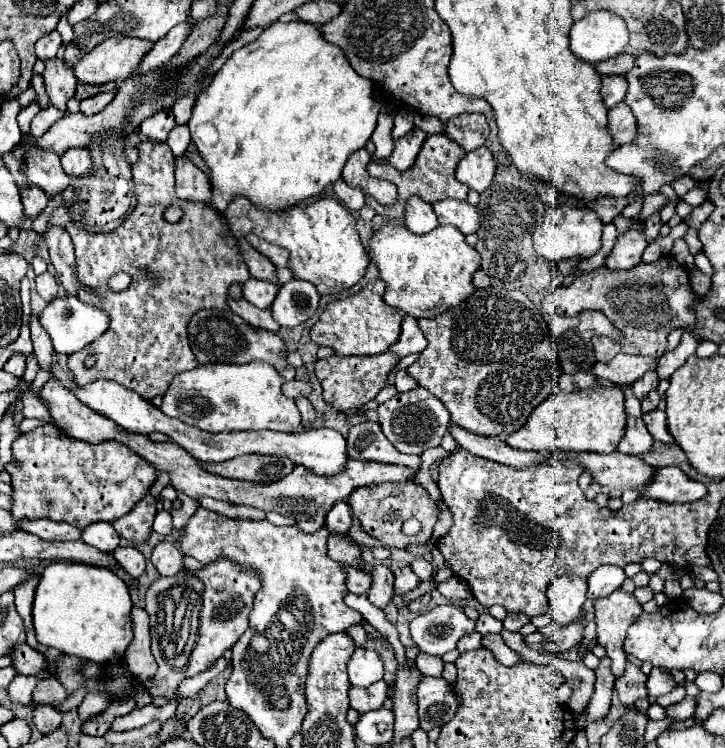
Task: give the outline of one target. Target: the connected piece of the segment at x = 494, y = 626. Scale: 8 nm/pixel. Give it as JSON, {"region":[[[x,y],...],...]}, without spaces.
{"region":[[[488,612],[480,614],[480,618],[476,620],[476,632],[486,636],[486,634],[494,634],[494,632],[500,632],[502,630],[502,622],[492,618]]]}

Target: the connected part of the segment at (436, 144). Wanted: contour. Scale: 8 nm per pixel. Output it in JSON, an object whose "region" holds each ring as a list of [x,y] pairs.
{"region":[[[432,134],[426,138],[414,166],[406,172],[398,172],[396,168],[390,168],[390,164],[386,162],[380,162],[380,160],[372,160],[368,164],[368,174],[374,176],[374,178],[384,178],[384,180],[390,180],[392,184],[396,184],[398,188],[398,198],[396,198],[396,204],[394,206],[382,206],[378,204],[372,196],[366,196],[366,204],[372,206],[378,214],[382,214],[386,220],[402,220],[404,218],[404,204],[410,196],[422,196],[426,202],[434,204],[434,202],[440,202],[440,200],[446,200],[446,198],[458,198],[458,200],[466,200],[466,194],[468,194],[468,188],[462,186],[456,176],[454,176],[454,170],[460,162],[460,158],[464,156],[466,152],[454,142],[450,140],[448,136],[444,134]]]}

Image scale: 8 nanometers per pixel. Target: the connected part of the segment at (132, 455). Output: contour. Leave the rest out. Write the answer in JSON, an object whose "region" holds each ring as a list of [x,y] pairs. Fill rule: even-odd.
{"region":[[[52,424],[20,434],[12,442],[12,456],[20,466],[6,464],[12,476],[12,516],[16,520],[52,518],[68,522],[80,530],[94,522],[114,522],[148,494],[156,480],[156,470],[142,456],[120,442],[106,440],[90,444],[60,434]]]}

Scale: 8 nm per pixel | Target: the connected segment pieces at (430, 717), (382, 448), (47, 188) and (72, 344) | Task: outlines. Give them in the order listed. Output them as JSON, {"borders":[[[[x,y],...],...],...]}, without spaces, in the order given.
{"borders":[[[[424,676],[418,684],[416,696],[418,696],[420,728],[424,732],[444,726],[450,718],[454,718],[458,710],[454,694],[444,678]]],[[[360,422],[352,426],[346,436],[346,454],[354,460],[398,464],[412,470],[418,470],[422,464],[420,456],[406,456],[394,450],[394,446],[382,434],[378,422]]],[[[22,144],[22,148],[26,148],[22,172],[26,172],[30,184],[42,188],[48,196],[62,194],[70,186],[70,176],[62,170],[60,156],[56,152],[34,148],[34,144]]],[[[64,296],[64,298],[52,300],[46,306],[46,310],[40,314],[40,322],[42,322],[42,326],[46,328],[46,332],[52,338],[54,352],[70,356],[70,354],[82,350],[84,346],[88,346],[90,342],[94,342],[96,338],[100,338],[106,332],[108,324],[110,324],[110,316],[106,316],[106,312],[102,312],[100,308],[82,304],[78,298]]]]}

